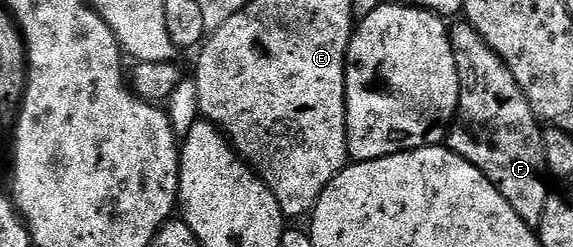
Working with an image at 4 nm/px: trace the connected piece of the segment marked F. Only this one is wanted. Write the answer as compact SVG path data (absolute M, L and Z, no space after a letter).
M465 21L449 28L452 53L456 57L456 73L460 81L458 111L448 132L448 146L464 161L476 165L488 181L516 209L516 213L532 229L542 221L546 208L546 158L542 144L543 128L532 113L516 77L504 61Z

